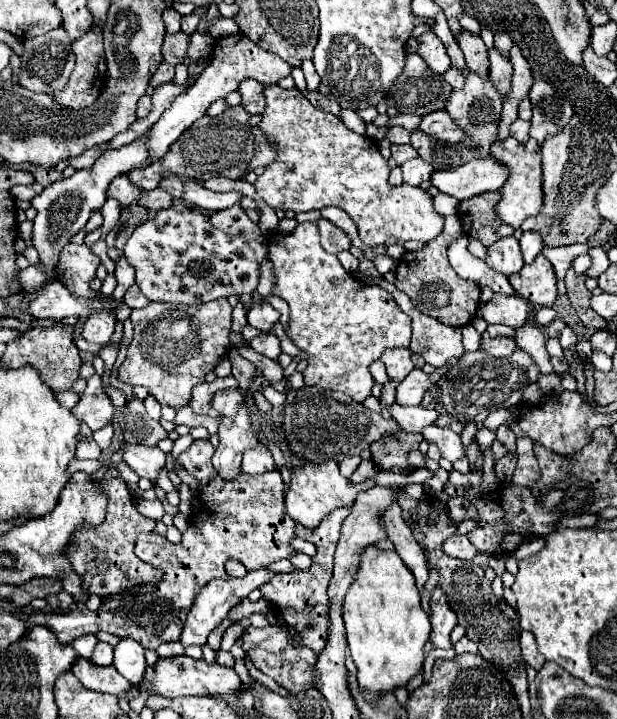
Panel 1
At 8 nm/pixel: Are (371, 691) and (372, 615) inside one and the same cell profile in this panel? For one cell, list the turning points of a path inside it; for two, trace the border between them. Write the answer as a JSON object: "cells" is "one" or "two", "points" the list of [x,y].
{"cells":"one","points":[[373,671]]}

